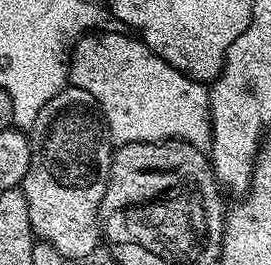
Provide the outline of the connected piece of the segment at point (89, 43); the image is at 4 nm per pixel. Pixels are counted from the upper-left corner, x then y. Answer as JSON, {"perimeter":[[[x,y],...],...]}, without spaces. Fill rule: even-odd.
{"perimeter":[[[95,30],[93,33],[87,33],[78,40],[70,60],[70,79],[73,86],[84,89],[88,93],[92,93],[92,97],[97,101],[98,107],[102,111],[103,119],[106,122],[107,131],[110,140],[115,146],[132,143],[157,143],[160,140],[178,139],[193,145],[202,150],[209,150],[211,143],[211,119],[210,119],[210,89],[203,80],[194,79],[190,75],[185,75],[180,69],[176,69],[172,65],[168,65],[168,61],[164,61],[164,57],[160,57],[154,51],[151,51],[147,43],[143,43],[141,39],[130,33],[122,31],[104,31]]]}

